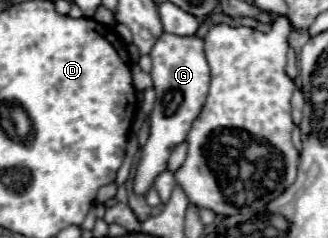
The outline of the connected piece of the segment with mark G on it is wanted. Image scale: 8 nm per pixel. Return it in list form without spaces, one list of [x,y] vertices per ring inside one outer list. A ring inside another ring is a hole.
[[[162,34],[156,46],[150,52],[152,58],[152,80],[156,90],[156,104],[150,114],[150,136],[148,142],[140,150],[140,164],[134,178],[134,192],[146,194],[158,174],[162,174],[168,166],[168,158],[172,148],[186,140],[186,134],[200,114],[208,86],[210,86],[210,68],[204,56],[204,40],[202,38],[180,38],[174,34]]]

